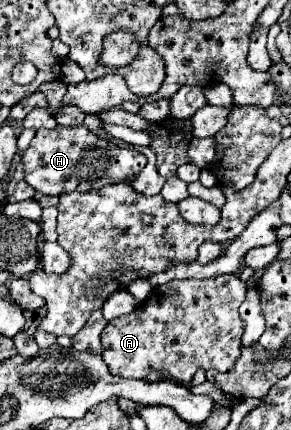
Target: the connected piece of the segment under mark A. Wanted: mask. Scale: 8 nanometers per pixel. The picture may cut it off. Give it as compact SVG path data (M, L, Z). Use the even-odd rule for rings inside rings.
M224 274L218 276L218 298L210 292L206 294L206 284L200 280L174 280L168 282L166 286L154 288L150 296L136 306L134 312L128 316L120 316L116 320L110 320L102 332L102 358L106 366L110 368L112 374L118 374L122 378L146 378L152 370L164 372L170 380L176 380L184 386L190 384L192 376L196 374L198 368L204 370L220 370L228 372L234 366L234 360L240 356L240 336L244 332L242 320L238 316L238 308L246 298L246 282L242 282L234 274Z

